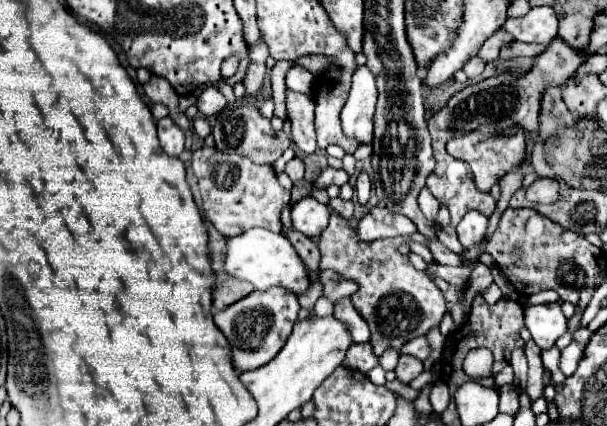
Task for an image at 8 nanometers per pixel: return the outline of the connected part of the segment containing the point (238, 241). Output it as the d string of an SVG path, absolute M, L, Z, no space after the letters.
M250 229L244 235L230 237L224 267L230 275L252 283L258 291L282 287L294 295L302 295L310 285L306 263L300 259L292 243L282 233L272 233L266 229Z

